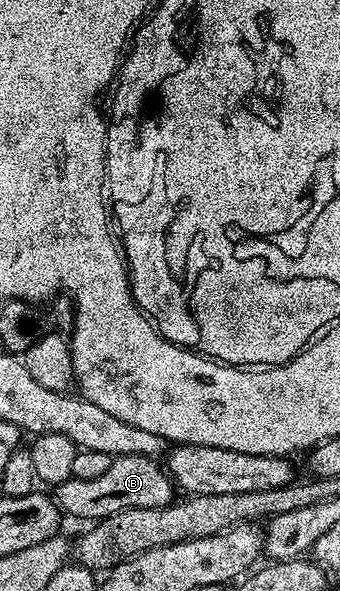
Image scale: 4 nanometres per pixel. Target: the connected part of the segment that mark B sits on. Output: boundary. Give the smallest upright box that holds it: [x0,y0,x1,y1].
[54,456,177,522]

